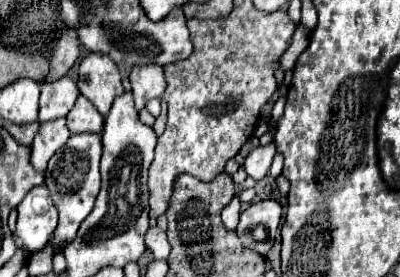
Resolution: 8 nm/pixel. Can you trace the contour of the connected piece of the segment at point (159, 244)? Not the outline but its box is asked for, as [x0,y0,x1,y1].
[145,226,171,260]

